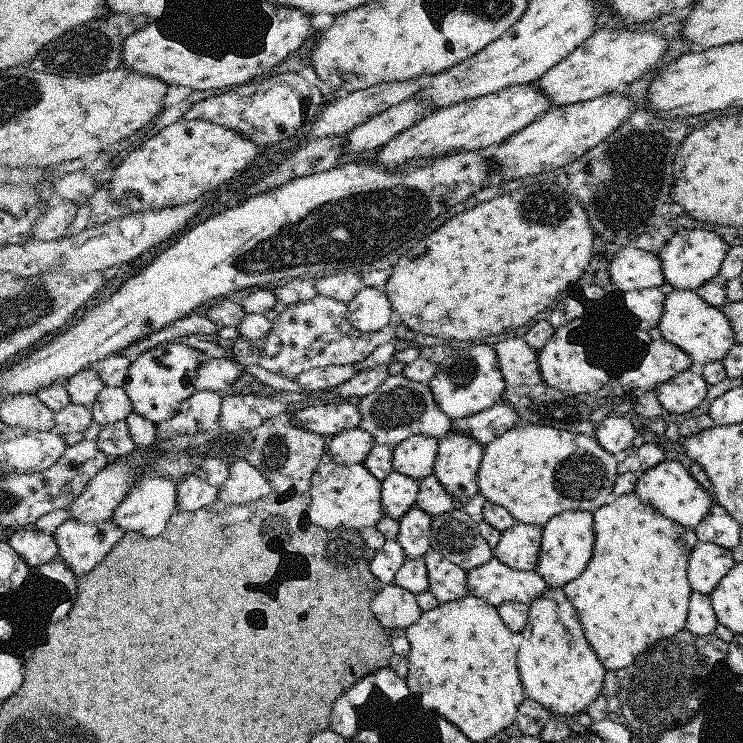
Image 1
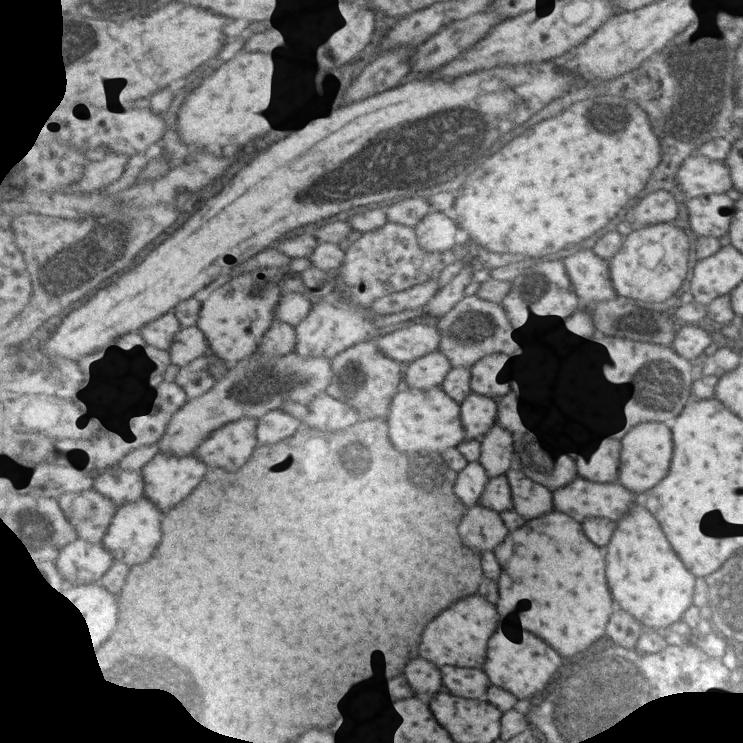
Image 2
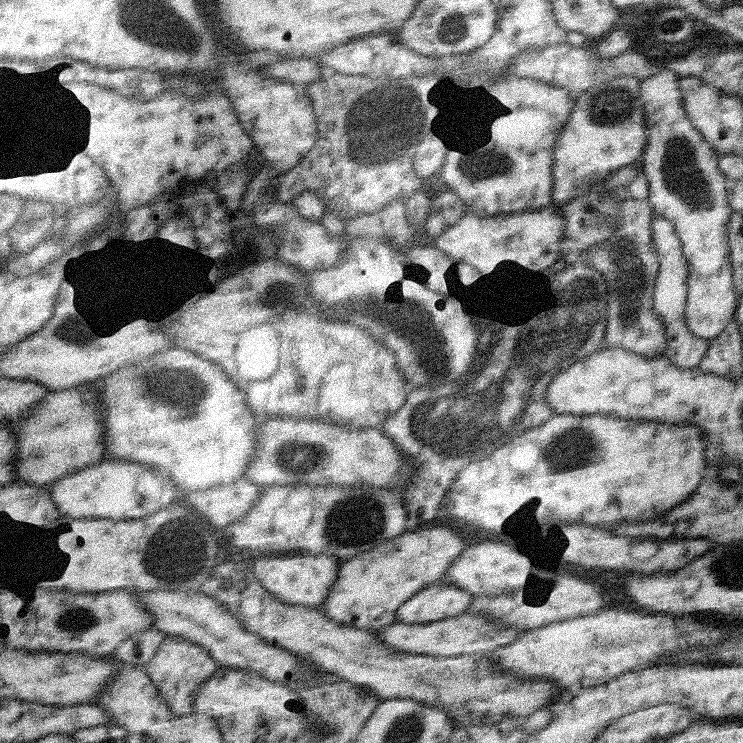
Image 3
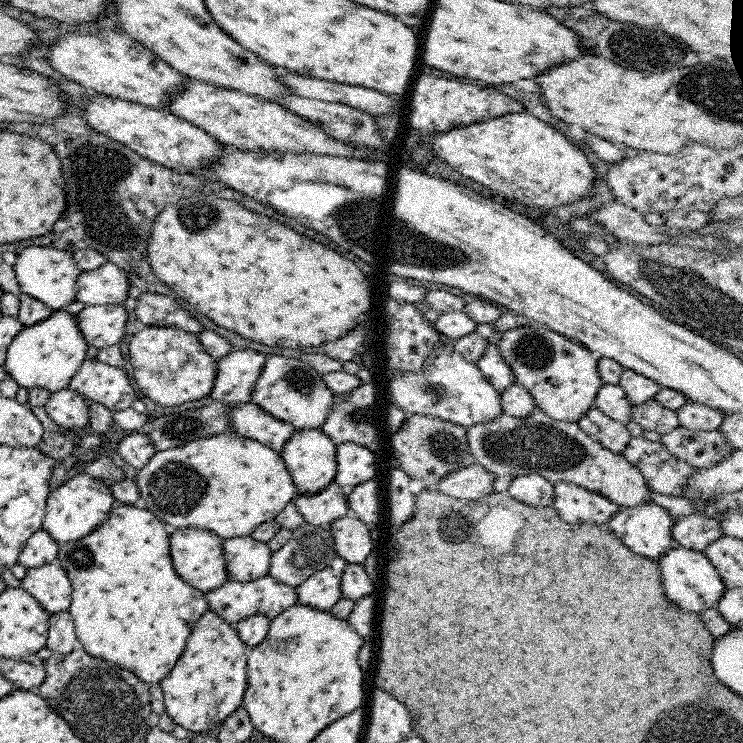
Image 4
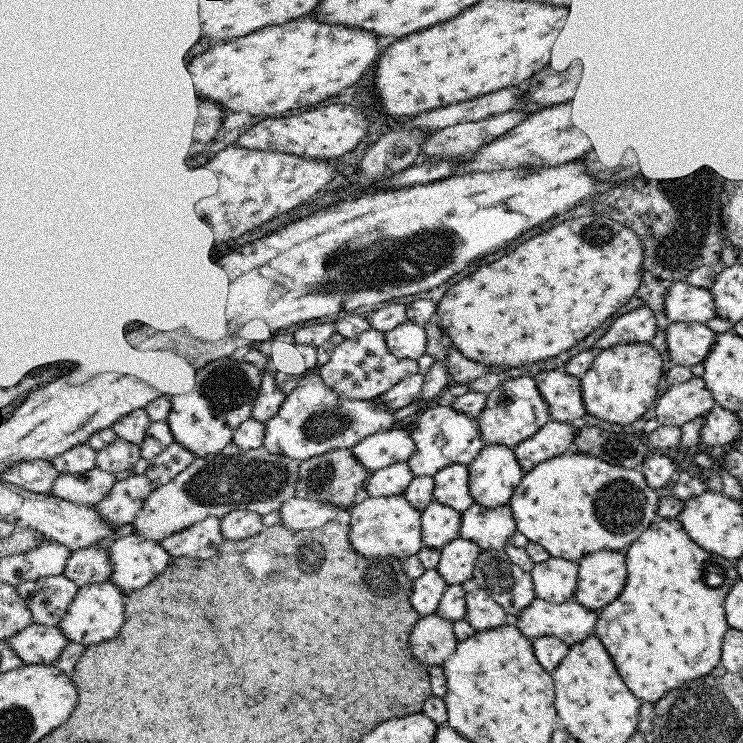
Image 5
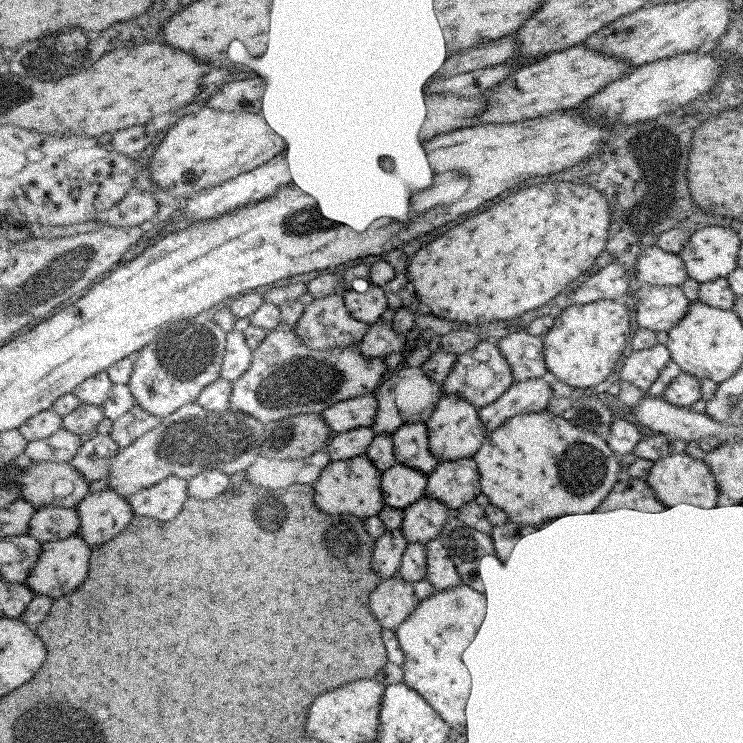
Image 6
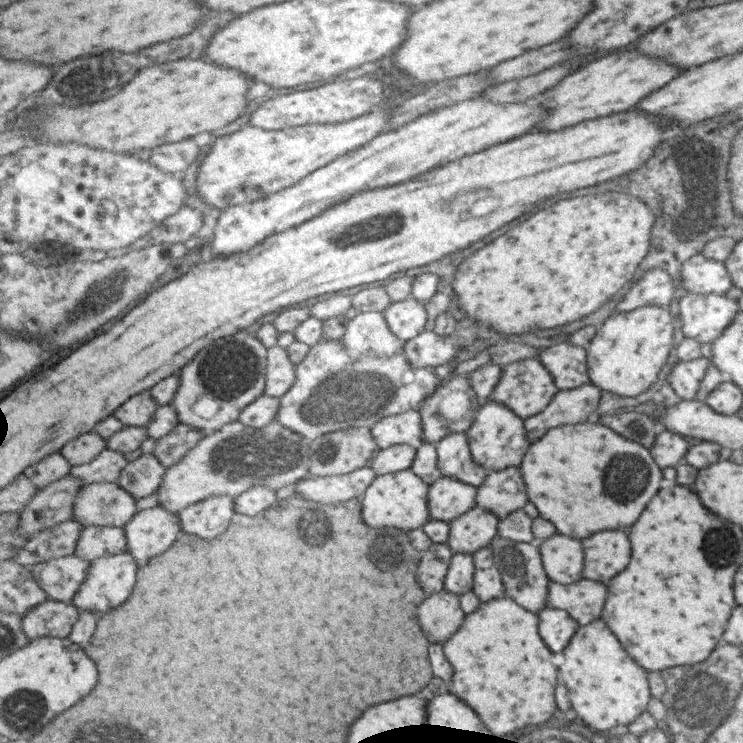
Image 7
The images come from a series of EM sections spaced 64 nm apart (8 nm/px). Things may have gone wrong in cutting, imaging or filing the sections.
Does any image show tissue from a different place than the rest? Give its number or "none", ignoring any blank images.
3

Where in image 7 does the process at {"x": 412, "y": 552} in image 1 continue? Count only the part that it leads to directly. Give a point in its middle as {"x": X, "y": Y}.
{"x": 469, "y": 534}

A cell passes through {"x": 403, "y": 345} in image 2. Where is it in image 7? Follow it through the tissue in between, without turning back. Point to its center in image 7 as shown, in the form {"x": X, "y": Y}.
{"x": 408, "y": 428}

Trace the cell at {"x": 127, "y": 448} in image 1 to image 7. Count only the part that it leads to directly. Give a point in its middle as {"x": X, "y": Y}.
{"x": 176, "y": 447}

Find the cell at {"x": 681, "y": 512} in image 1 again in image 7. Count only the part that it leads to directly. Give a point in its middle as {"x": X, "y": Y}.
{"x": 732, "y": 491}

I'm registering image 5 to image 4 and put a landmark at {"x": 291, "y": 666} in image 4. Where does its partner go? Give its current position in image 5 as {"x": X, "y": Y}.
{"x": 513, "y": 689}

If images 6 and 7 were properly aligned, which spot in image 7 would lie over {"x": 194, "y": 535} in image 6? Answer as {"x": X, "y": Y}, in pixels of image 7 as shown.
{"x": 240, "y": 554}

